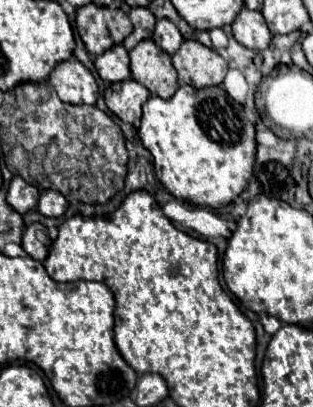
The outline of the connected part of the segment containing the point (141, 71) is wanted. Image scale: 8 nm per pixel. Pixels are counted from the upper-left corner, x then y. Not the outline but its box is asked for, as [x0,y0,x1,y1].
[130,40,178,98]

